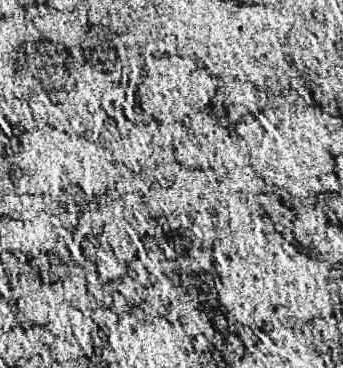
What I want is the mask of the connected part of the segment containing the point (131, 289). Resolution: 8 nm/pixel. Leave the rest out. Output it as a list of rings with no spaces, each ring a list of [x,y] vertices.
[[[123,276],[121,278],[121,284],[117,288],[117,292],[131,304],[131,306],[137,306],[143,302],[143,296],[145,296],[145,288],[141,284],[137,284],[135,280],[131,280],[129,276]]]

